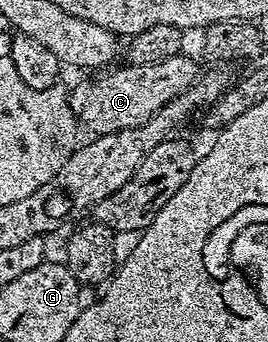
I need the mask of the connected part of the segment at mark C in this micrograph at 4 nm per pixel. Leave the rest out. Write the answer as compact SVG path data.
M184 53L169 57L169 61L126 65L120 71L96 74L99 75L96 79L87 79L75 88L70 88L71 111L86 130L87 127L91 130L92 136L108 135L121 129L145 125L160 109L169 105L169 101L181 97L199 78L201 67L189 55Z

